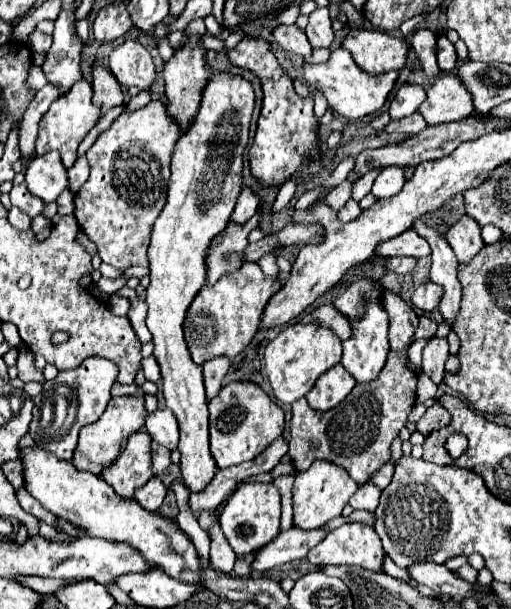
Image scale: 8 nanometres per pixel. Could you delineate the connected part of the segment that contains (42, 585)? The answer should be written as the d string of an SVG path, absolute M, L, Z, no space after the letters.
M20 577L18 583L22 583L24 587L34 589L36 593L52 593L52 591L60 589L62 585L72 585L76 581L56 581L56 579L40 579L40 577Z

